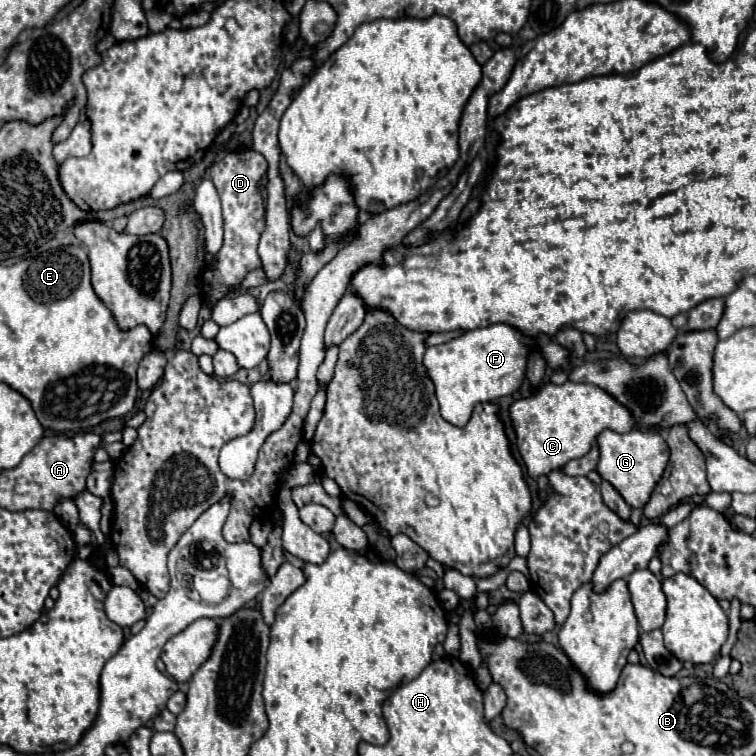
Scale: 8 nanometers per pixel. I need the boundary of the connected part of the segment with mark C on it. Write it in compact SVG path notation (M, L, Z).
M547 382L533 396L517 400L509 412L517 432L517 446L531 478L563 468L573 458L583 458L605 428L615 432L631 432L637 428L633 414L611 394L593 384L565 382L555 386Z

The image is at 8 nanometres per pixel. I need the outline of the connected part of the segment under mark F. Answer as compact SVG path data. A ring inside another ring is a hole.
M493 324L487 328L467 330L463 336L451 342L427 348L423 364L435 384L441 416L449 424L461 428L465 426L465 422L469 422L475 404L491 402L501 396L513 394L523 382L525 366L533 350L537 350L545 358L547 366L553 370L567 368L571 364L569 350L557 344L551 336L525 336L509 324Z

